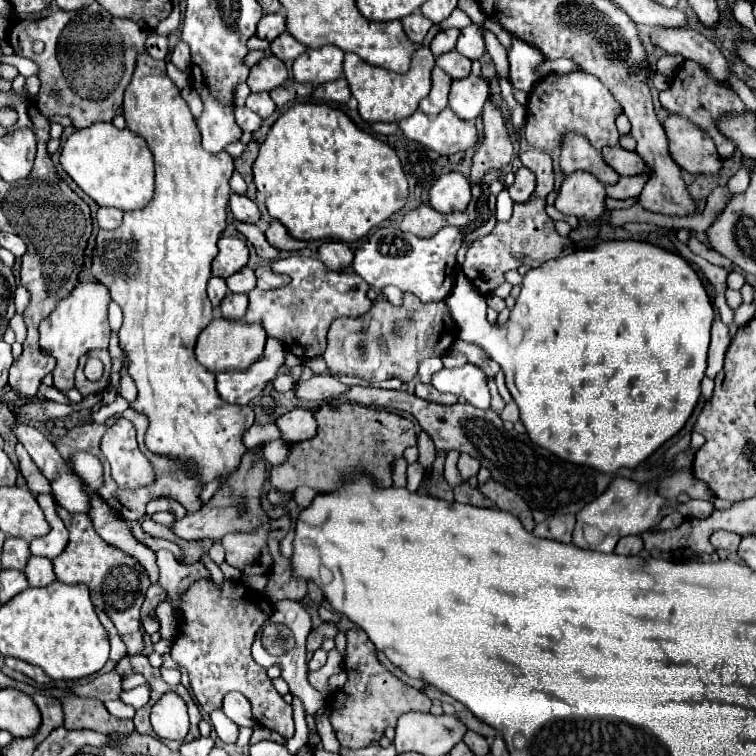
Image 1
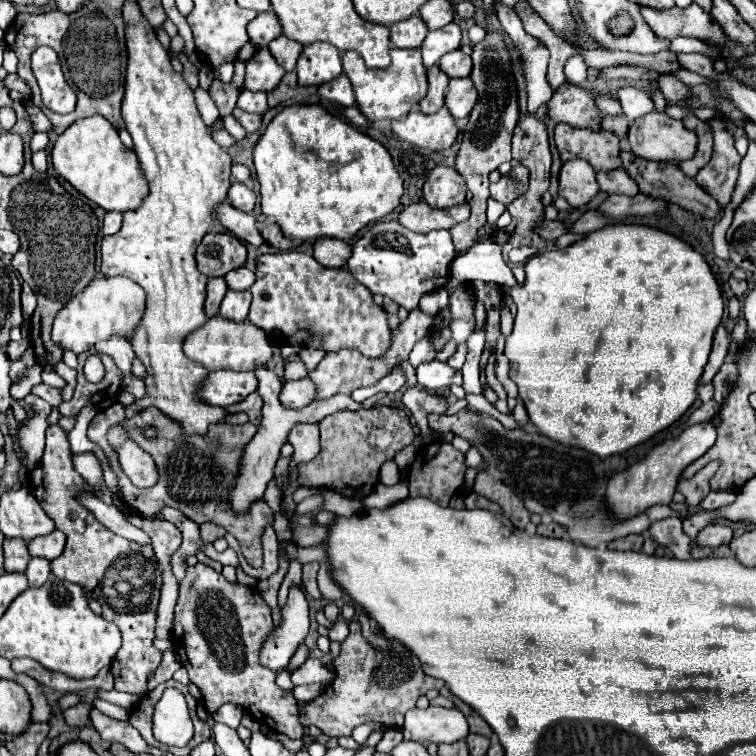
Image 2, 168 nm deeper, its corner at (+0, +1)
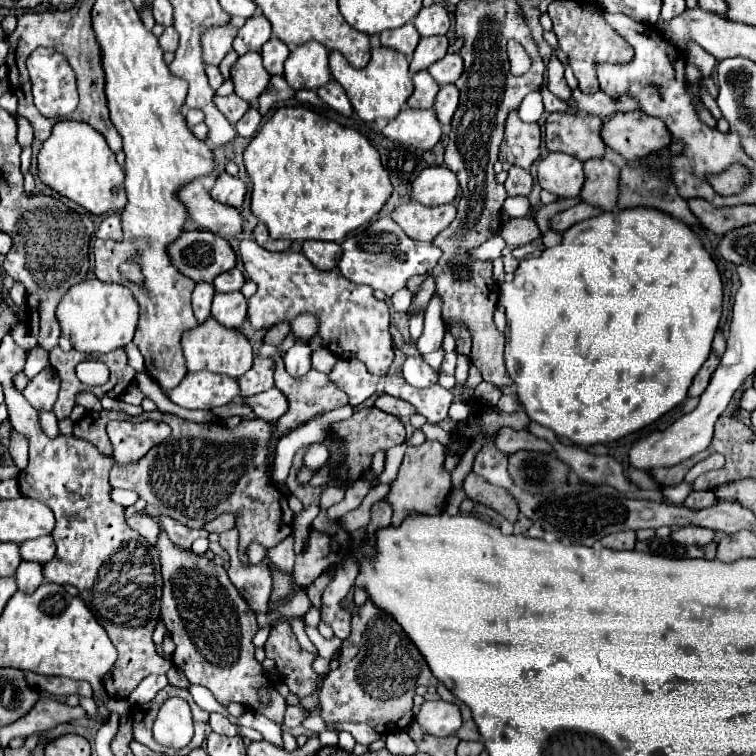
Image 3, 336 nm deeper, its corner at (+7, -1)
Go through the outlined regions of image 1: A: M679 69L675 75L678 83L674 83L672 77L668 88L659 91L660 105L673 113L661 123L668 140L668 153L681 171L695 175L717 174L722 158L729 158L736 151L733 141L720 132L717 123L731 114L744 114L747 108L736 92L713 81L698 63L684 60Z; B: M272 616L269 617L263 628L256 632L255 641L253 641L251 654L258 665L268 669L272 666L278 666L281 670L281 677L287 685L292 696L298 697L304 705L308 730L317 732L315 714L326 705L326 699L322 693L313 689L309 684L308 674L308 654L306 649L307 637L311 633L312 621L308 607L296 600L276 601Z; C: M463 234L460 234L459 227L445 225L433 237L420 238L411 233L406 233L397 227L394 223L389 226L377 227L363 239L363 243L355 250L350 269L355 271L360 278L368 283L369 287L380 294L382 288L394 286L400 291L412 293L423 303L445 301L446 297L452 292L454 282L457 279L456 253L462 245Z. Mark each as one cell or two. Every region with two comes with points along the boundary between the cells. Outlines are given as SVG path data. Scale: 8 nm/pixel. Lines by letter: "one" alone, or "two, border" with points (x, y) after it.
A: two, border (673, 114), (681, 114), (697, 124), (711, 139), (715, 145), (716, 152), (721, 158)
B: one
C: one

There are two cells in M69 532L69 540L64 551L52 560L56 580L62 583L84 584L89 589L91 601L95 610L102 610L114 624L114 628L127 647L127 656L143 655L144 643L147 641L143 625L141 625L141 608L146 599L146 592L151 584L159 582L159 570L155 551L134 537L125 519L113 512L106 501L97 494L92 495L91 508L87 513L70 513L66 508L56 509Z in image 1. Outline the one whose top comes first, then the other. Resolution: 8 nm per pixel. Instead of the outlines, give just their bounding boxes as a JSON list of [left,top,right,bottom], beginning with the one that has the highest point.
[[87,494,159,584],[51,506,151,656]]

